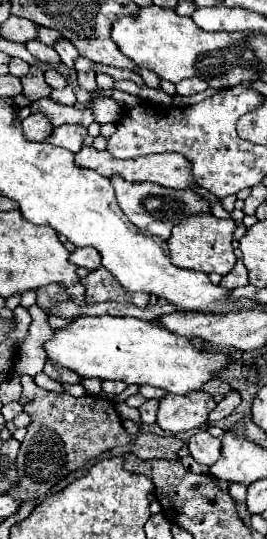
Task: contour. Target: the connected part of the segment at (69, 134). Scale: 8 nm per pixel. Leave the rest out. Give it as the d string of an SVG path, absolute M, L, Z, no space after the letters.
M65 124L65 126L57 126L53 134L47 138L47 142L53 146L67 148L71 152L79 152L85 136L87 136L87 128L77 126L77 124Z

